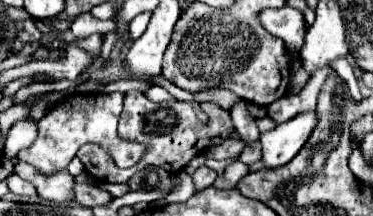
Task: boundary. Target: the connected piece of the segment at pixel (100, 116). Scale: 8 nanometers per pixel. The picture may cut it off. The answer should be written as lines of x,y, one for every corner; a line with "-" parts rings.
73,93
71,97
59,101
49,109
49,113
39,121
39,135
29,149
23,149
19,157
31,163
39,173
53,175
57,171
67,169
71,159
77,155
79,147
85,143
96,143
111,153
111,157
121,167
131,167
141,159
143,145
121,141
117,137
117,121
123,109
123,93
91,93
81,95

